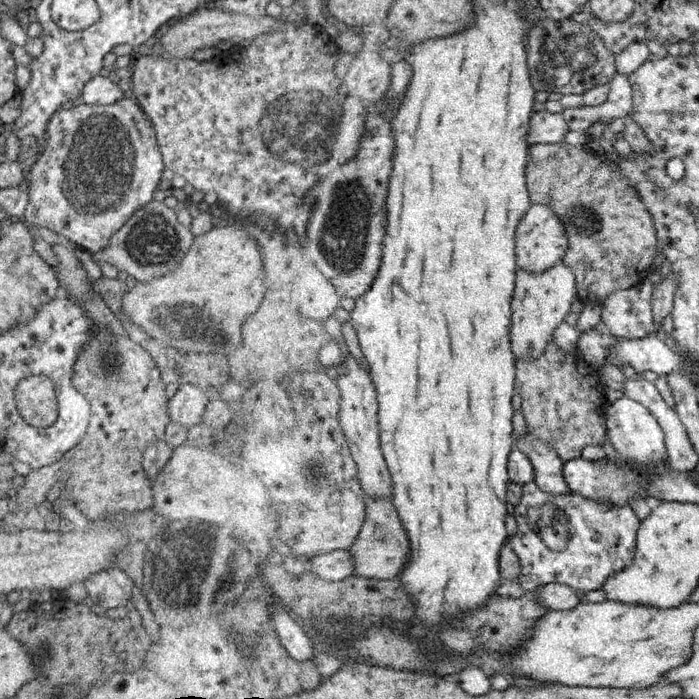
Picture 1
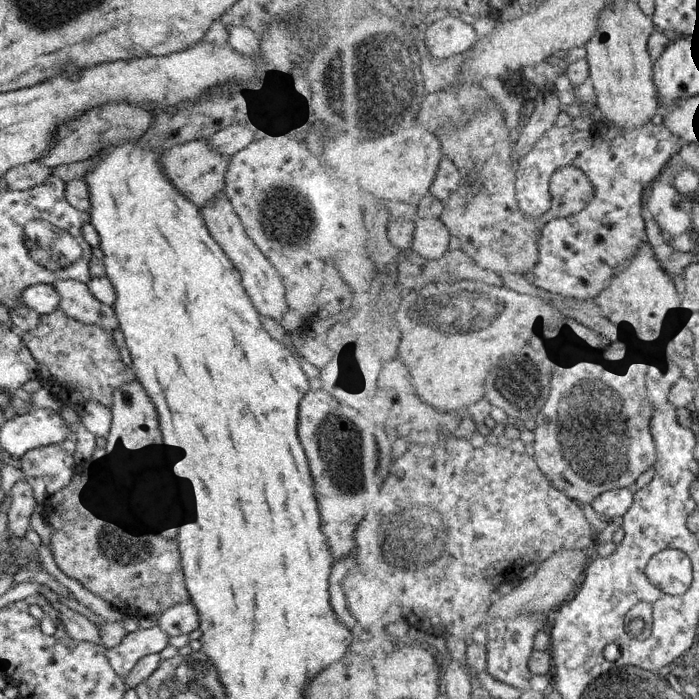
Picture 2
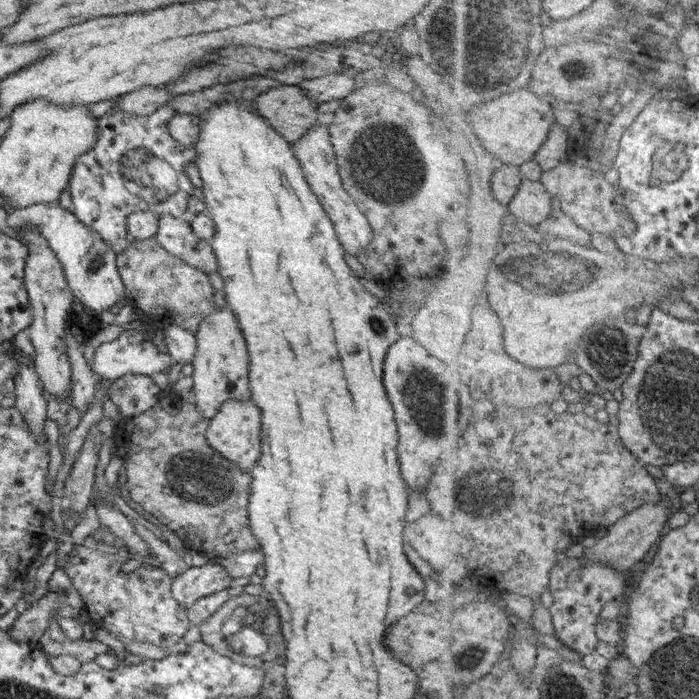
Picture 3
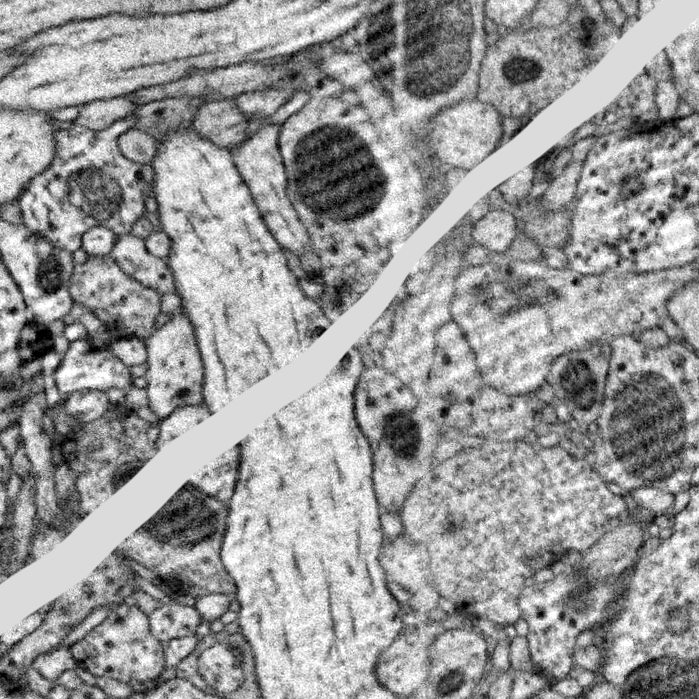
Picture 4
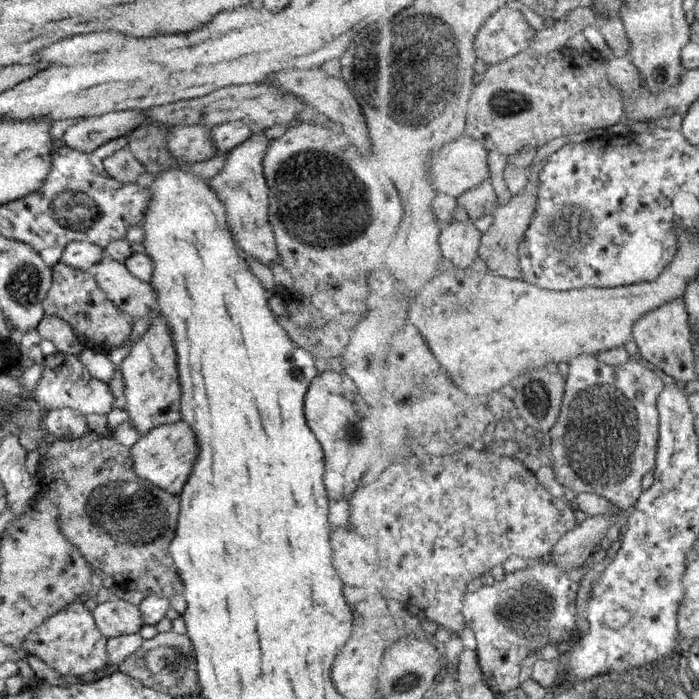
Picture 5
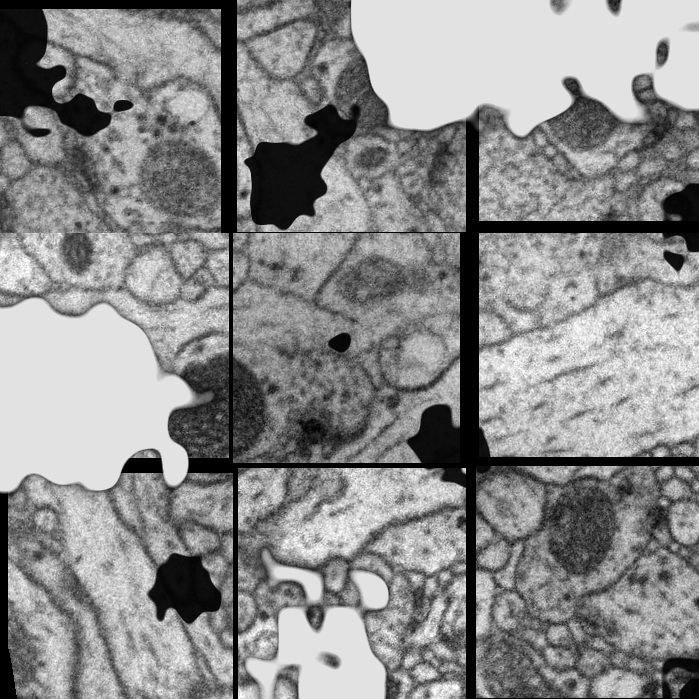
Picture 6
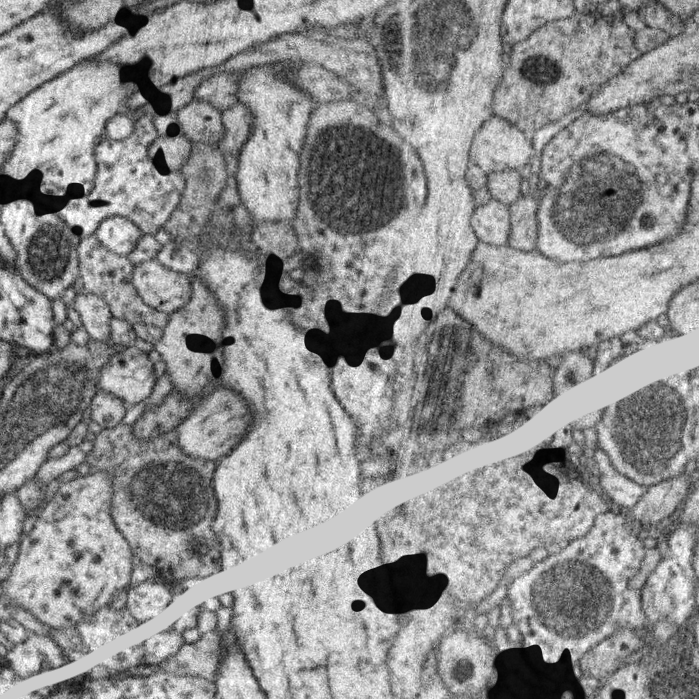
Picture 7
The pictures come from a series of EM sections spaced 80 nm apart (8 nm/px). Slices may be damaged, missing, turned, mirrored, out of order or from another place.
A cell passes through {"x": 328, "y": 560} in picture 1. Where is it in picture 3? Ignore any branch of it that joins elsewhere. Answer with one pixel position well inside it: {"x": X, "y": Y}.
{"x": 319, "y": 90}

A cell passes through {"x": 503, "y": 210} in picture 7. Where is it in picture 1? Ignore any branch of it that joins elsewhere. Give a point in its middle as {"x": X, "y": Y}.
{"x": 185, "y": 407}

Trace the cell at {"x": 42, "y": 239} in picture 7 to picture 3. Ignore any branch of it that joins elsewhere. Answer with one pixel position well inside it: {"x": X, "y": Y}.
{"x": 91, "y": 269}

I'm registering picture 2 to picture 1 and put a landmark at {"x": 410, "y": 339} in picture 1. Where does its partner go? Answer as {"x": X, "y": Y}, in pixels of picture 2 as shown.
{"x": 241, "y": 372}

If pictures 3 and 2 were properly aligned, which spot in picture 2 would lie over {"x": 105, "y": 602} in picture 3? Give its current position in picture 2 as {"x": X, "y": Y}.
{"x": 39, "y": 675}

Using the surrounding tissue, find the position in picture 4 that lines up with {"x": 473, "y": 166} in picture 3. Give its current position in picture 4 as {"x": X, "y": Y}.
{"x": 419, "y": 173}

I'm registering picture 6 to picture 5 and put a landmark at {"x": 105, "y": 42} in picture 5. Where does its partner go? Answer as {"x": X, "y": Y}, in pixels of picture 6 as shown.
{"x": 128, "y": 675}

